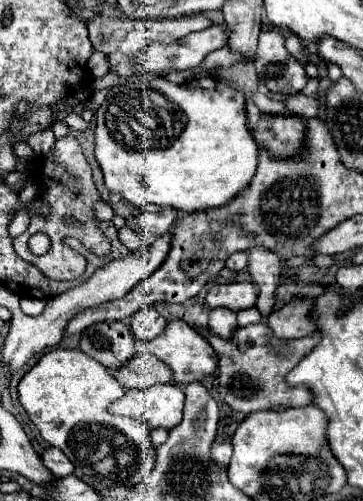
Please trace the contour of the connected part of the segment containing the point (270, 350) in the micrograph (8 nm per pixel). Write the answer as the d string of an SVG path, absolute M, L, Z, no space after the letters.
M266 322L240 326L232 340L224 340L216 334L208 334L208 342L216 350L220 358L220 396L222 400L240 412L256 412L256 410L270 410L274 406L308 406L312 404L312 392L306 386L290 386L286 384L286 374L304 358L308 352L320 342L320 334L312 334L300 340L280 340L272 336L272 330Z

